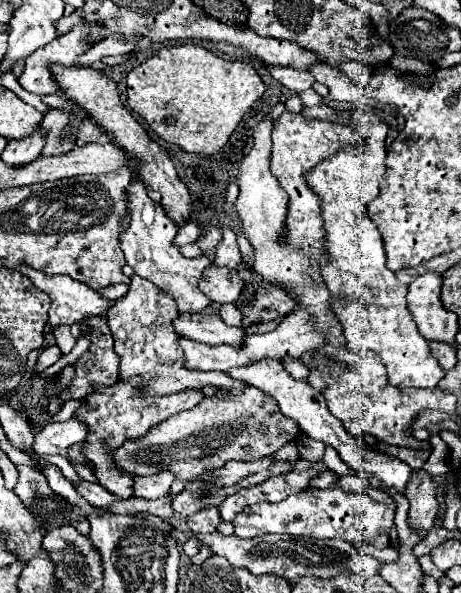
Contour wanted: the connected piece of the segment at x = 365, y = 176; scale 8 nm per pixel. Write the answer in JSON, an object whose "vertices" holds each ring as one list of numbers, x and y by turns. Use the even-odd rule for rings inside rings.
{"vertices":[[352,110,352,120,344,122,356,128,366,140,356,148,348,148,324,162,310,174,308,184,322,198,322,218,326,228,326,250,330,252,328,266,322,276,332,294,332,308,342,322,346,344,352,350,374,352,374,372,386,374,390,384,400,388,416,386,430,388,444,378,444,370,430,354,428,340,420,336,416,322,406,308,406,290,394,272,386,268,382,236,368,218,368,200,378,194,378,184,386,170,386,134,388,124,382,116,364,110]]}

